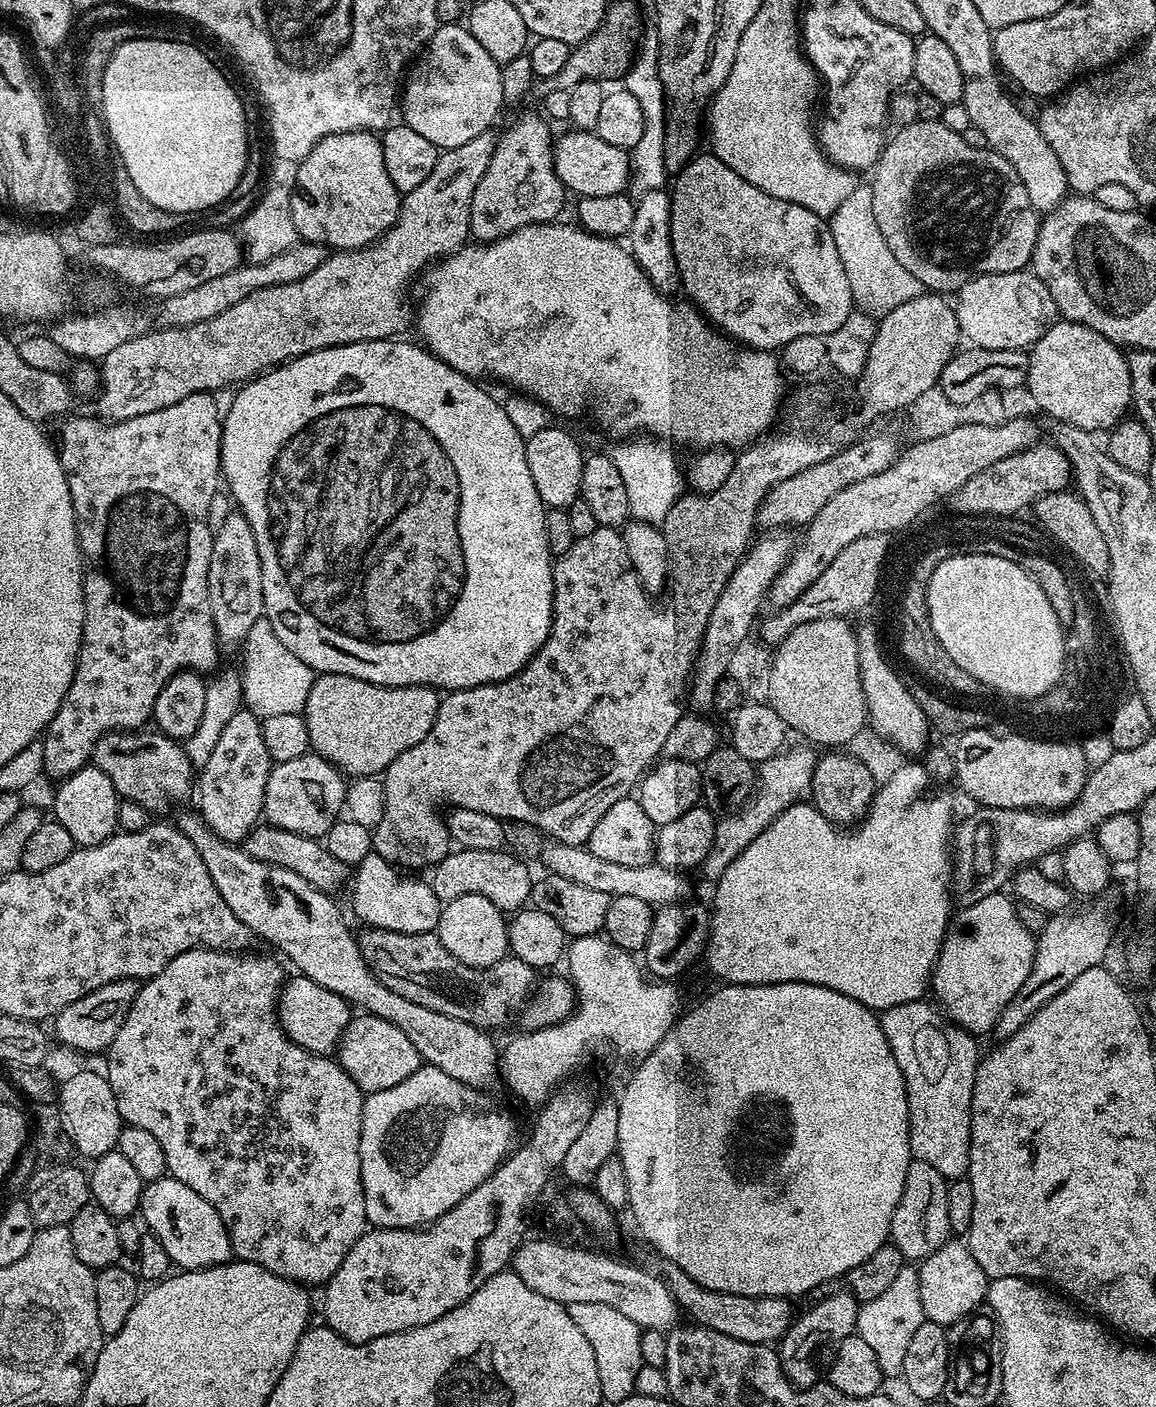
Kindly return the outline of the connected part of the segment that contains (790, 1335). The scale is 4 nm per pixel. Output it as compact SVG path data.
M847 1290L839 1291L822 1297L813 1308L806 1309L801 1316L799 1313L793 1319L788 1331L778 1341L780 1364L784 1367L784 1371L788 1373L792 1383L797 1386L808 1386L813 1383L814 1377L811 1376L812 1368L808 1363L811 1362L812 1355L823 1344L835 1346L856 1331L861 1301L857 1300Z

